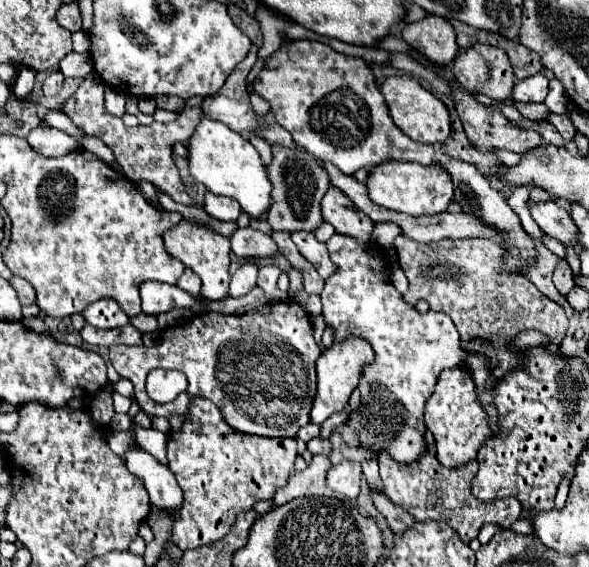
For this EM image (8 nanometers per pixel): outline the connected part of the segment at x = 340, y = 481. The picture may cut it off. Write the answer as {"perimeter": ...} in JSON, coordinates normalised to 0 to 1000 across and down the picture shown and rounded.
{"perimeter":[[[579,815],[555,832],[555,857],[593,882],[603,882],[613,864],[613,822],[606,815]]]}

